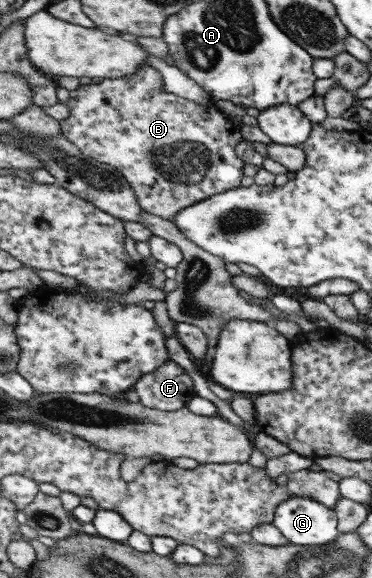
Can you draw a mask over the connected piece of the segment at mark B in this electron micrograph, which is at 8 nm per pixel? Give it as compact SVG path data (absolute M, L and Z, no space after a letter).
M148 64L139 65L127 76L79 85L69 92L68 117L60 120L59 126L61 134L80 153L119 172L142 210L173 221L178 210L240 185L244 163L233 149L242 138L239 125L229 121L212 101L198 104L162 90L160 72Z

